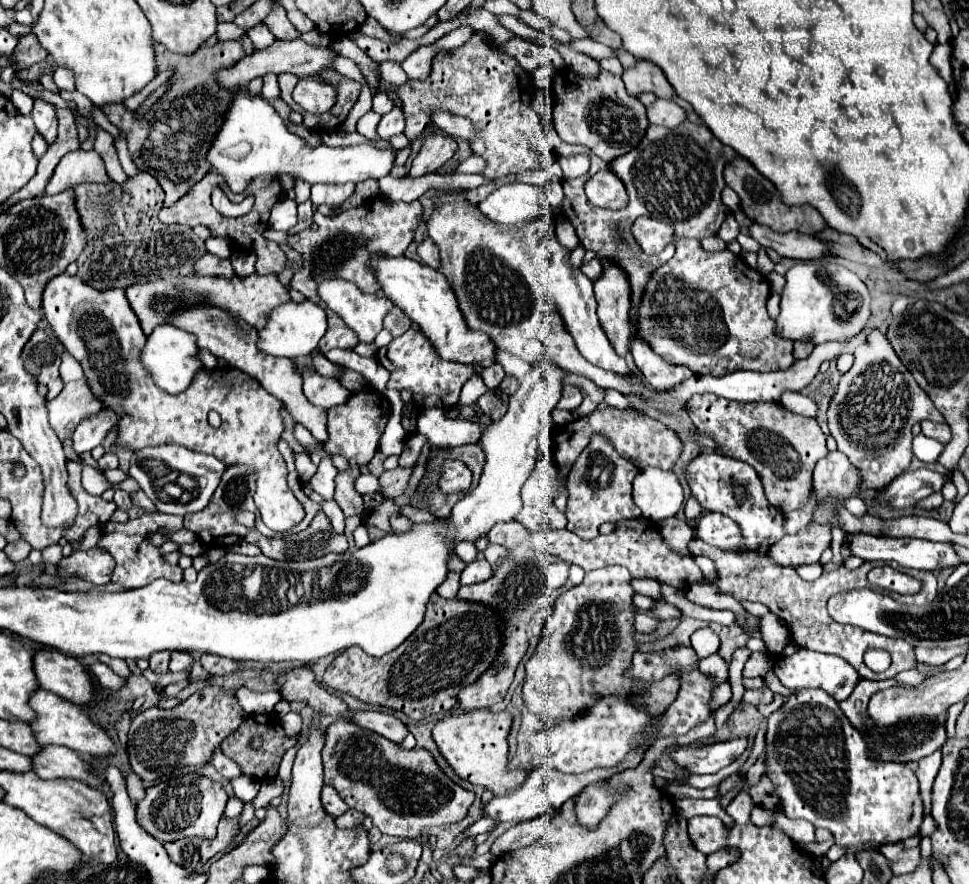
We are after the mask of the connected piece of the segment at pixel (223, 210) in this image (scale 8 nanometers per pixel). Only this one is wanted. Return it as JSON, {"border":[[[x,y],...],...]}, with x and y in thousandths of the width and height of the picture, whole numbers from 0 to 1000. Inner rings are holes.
{"border":[[[223,212],[223,214],[219,216],[219,232],[221,232],[221,236],[223,236],[227,243],[244,247],[259,239],[262,232],[262,223],[256,221],[249,230],[243,231],[235,226],[235,223],[231,221],[229,214]]]}

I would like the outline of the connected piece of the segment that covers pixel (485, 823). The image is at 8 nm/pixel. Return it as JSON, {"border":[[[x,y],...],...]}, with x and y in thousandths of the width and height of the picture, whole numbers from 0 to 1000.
{"border":[[[495,924],[485,938],[483,938],[483,945],[493,945],[493,942],[504,942],[504,940],[508,940],[510,938],[510,933],[512,933],[512,926],[508,926],[508,924]]]}

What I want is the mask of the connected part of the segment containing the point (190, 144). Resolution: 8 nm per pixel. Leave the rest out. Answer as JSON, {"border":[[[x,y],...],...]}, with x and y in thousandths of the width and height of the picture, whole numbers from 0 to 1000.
{"border":[[[227,46],[221,53],[206,53],[198,62],[184,62],[184,60],[175,60],[169,51],[161,49],[163,80],[171,80],[173,76],[180,76],[182,92],[178,94],[173,105],[153,128],[149,128],[149,132],[138,132],[138,128],[130,126],[126,119],[105,121],[105,126],[109,128],[114,139],[118,139],[120,144],[130,148],[132,171],[134,171],[134,178],[140,184],[140,189],[144,193],[155,196],[169,214],[169,218],[171,218],[169,232],[180,232],[182,227],[186,227],[194,218],[194,214],[198,214],[200,207],[206,205],[215,196],[215,184],[211,182],[211,173],[215,171],[215,160],[219,160],[219,146],[223,146],[223,141],[227,141],[227,128],[231,128],[231,123],[235,123],[235,105],[237,105],[235,101],[227,101],[223,96],[221,83],[223,83],[223,78],[229,78],[229,74],[239,74],[254,63],[250,54],[247,46]]]}

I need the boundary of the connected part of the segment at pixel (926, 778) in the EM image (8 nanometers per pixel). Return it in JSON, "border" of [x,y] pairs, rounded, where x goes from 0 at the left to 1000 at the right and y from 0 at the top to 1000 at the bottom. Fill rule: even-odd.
{"border":[[[964,850],[962,854],[947,861],[945,879],[949,883],[949,899],[954,911],[954,922],[961,920],[962,886],[966,881],[966,874],[968,874],[970,865],[972,865],[972,852],[970,850]]]}

